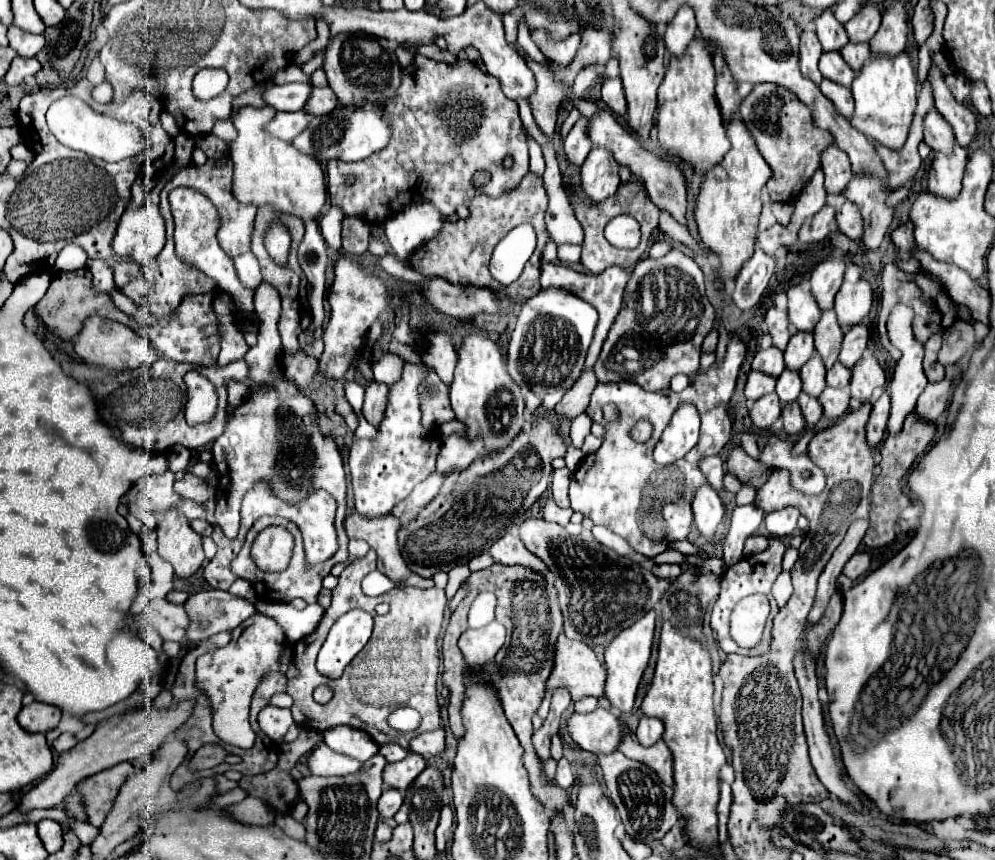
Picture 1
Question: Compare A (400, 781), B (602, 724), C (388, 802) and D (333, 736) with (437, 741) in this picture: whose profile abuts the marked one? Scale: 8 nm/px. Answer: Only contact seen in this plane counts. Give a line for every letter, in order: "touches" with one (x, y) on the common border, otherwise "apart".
A: touches (418, 753)
B: apart
C: apart
D: apart

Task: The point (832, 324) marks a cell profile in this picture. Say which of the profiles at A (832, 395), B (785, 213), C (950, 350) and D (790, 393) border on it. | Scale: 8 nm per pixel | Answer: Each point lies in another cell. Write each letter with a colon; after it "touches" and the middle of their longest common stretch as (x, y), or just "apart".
A: apart
B: apart
C: apart
D: apart

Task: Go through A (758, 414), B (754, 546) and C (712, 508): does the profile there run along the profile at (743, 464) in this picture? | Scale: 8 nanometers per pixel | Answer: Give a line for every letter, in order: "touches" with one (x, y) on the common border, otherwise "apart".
A: apart
B: apart
C: apart

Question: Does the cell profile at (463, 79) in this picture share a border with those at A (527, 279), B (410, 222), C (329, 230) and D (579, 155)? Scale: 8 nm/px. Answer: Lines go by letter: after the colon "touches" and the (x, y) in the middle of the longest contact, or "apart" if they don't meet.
A: touches (500, 193)
B: touches (419, 200)
C: touches (340, 208)
D: apart

